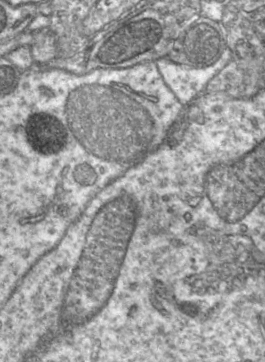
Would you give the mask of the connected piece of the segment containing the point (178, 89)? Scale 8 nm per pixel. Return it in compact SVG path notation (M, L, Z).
M226 47L221 56L211 65L191 67L170 60L157 59L156 65L165 83L185 106L205 92L208 82L232 60L232 52Z

